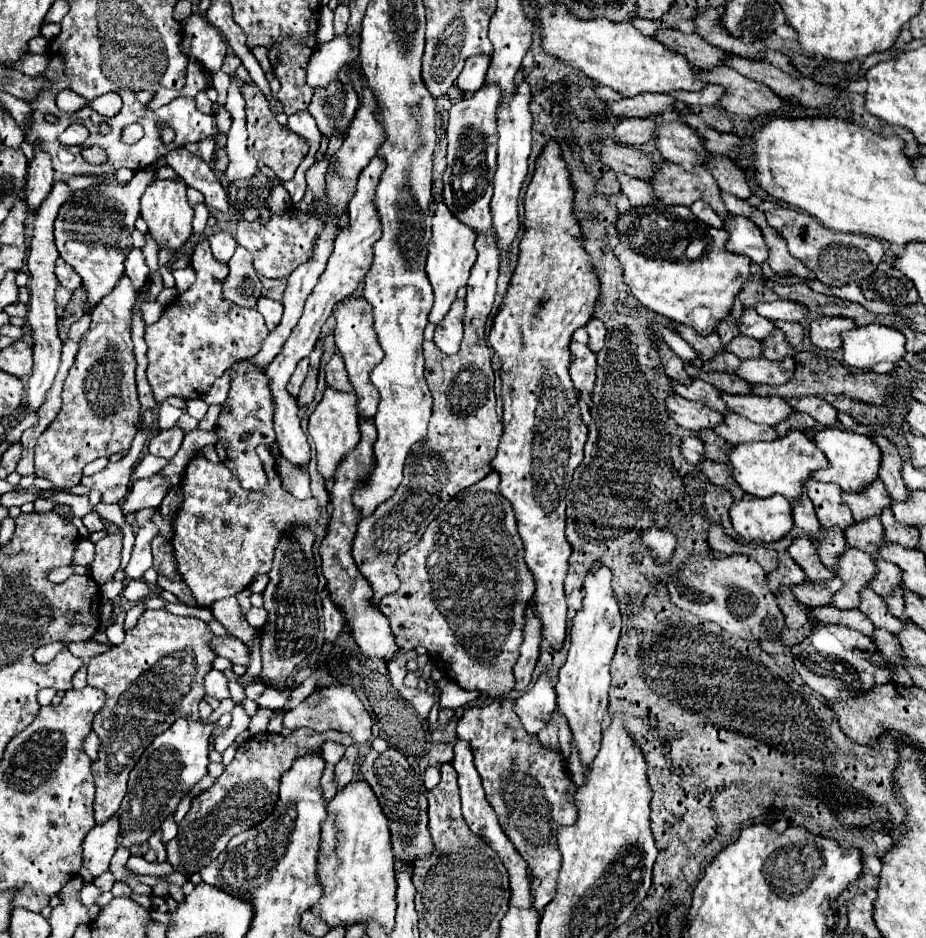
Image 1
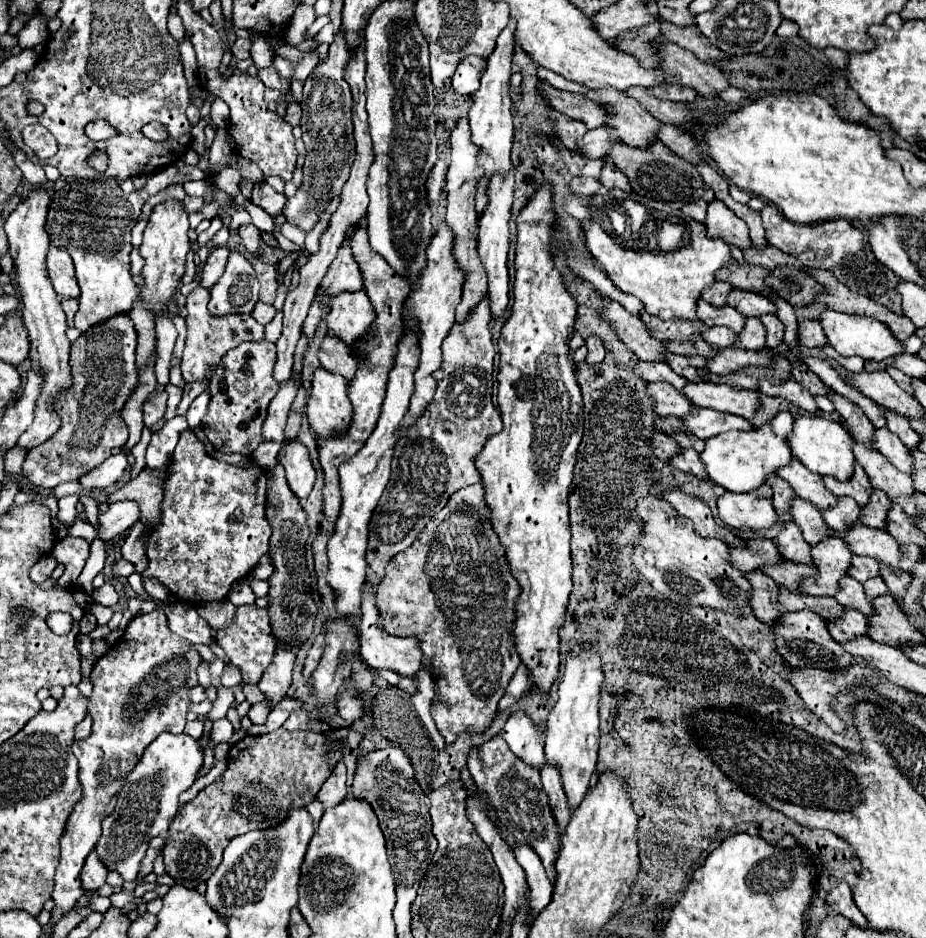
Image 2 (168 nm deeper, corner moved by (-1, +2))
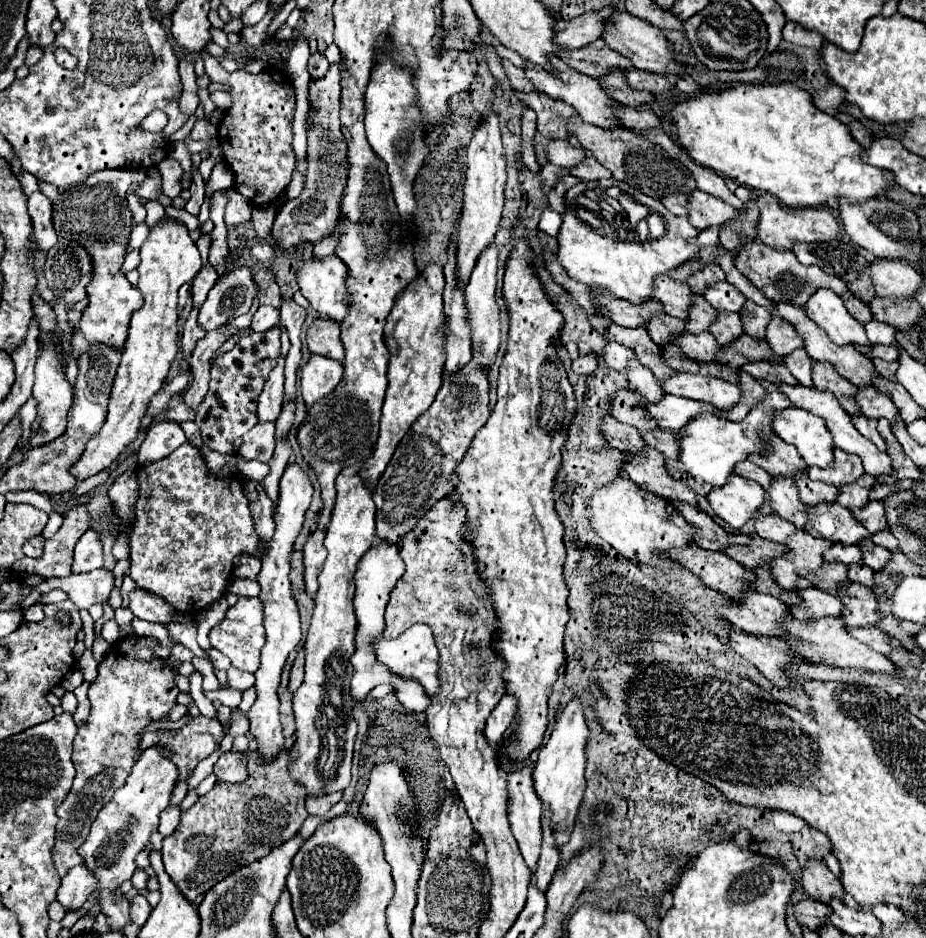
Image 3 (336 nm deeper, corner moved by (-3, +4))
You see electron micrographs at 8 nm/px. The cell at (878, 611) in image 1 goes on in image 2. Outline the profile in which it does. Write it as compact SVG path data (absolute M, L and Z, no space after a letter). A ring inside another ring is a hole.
M846 575L846 579L842 579L842 591L834 597L840 605L844 607L852 607L852 609L858 609L860 613L864 613L866 617L872 617L874 615L874 607L872 607L872 601L868 601L866 593L864 593L864 587L852 579L850 575Z

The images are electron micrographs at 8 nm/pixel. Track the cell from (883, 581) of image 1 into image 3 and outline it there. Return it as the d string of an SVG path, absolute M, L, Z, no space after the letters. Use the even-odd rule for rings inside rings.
M832 543L830 549L824 551L824 559L826 561L838 561L838 563L862 563L862 553L858 549L858 545L840 545L840 543Z

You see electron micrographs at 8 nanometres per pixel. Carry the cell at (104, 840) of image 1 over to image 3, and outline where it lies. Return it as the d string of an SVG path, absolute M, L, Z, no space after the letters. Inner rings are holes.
M84 865L72 867L62 877L62 885L58 887L58 903L66 911L82 909L82 905L92 893L92 885L96 885L96 879L84 869Z

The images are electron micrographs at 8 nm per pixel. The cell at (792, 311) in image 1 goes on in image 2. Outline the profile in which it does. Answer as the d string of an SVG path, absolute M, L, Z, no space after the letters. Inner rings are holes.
M734 289L730 293L728 305L742 311L742 315L746 315L746 317L762 317L766 313L776 315L776 311L778 311L776 305L766 295L750 293L750 291L738 291L738 289Z

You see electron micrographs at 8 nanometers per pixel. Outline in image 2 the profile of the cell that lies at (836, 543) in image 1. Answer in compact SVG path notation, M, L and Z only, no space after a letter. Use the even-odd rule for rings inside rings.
M794 499L792 501L792 509L790 509L790 515L794 517L794 521L802 527L802 533L804 533L804 539L808 545L818 545L822 539L828 539L828 525L822 517L822 513L812 505L812 503L806 503L804 499Z

